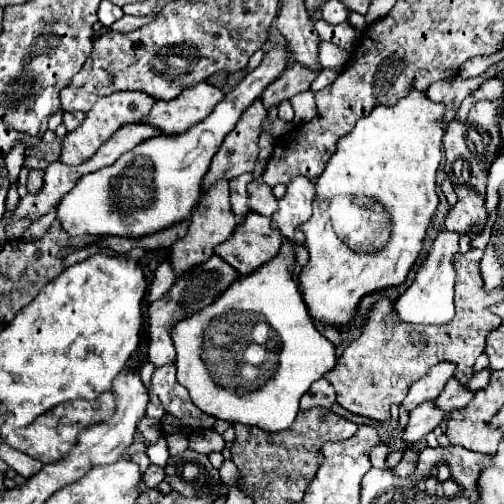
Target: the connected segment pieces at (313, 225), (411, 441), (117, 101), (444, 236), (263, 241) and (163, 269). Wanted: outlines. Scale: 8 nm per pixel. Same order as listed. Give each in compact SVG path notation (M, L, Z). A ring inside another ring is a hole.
M413 91L393 107L375 107L367 117L357 121L355 129L349 135L339 139L337 151L331 155L325 171L315 181L317 195L313 199L313 215L305 225L301 225L301 231L305 233L303 245L309 253L309 261L307 261L307 265L301 267L299 289L303 293L303 301L305 301L313 321L319 321L319 323L335 327L335 329L347 329L353 321L359 301L365 295L405 283L407 273L411 271L413 263L419 259L419 253L423 251L427 227L429 227L429 223L435 215L437 203L439 203L437 191L435 191L437 189L435 175L437 175L437 167L441 163L443 129L437 125L437 119L441 119L443 111L445 111L443 105L429 101L429 97L425 93ZM361 197L369 197L369 199L375 199L377 203L381 203L391 219L389 243L383 251L379 251L375 255L353 253L335 235L333 223L331 223L331 213L341 213L341 219L345 219L343 211L371 211L364 206Z
M433 401L419 405L415 411L411 411L401 441L405 443L407 449L415 447L427 433L431 433L437 425L441 425L441 419L443 419L443 411L437 409Z
M117 91L113 95L101 97L93 105L93 109L87 113L81 127L75 131L69 131L63 137L59 161L65 165L81 165L83 161L87 161L87 157L93 157L93 153L99 149L99 145L103 145L119 127L123 127L127 123L135 123L137 119L147 115L149 109L153 107L153 103L155 103L153 97L149 97L145 93L135 93L135 91Z
M441 229L437 239L433 241L431 253L421 265L413 285L395 301L395 315L401 323L423 323L423 325L443 325L453 319L455 305L453 305L453 287L455 287L455 269L453 269L453 255L457 253L457 233Z
M249 213L239 229L221 245L217 255L223 257L239 275L247 275L273 259L281 247L281 235L269 227L269 217Z
M165 261L165 263L161 263L161 265L157 267L155 277L153 277L153 281L151 281L149 289L147 289L147 303L165 297L165 293L171 289L173 283L175 283L175 281L173 281L173 269L171 269L171 265Z

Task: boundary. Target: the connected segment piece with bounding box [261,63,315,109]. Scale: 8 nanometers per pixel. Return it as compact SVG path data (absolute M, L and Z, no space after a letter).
M293 63L293 67L289 67L287 71L283 71L281 77L279 77L277 81L273 81L273 83L263 91L261 101L263 101L265 109L281 103L283 99L291 99L291 97L289 97L291 93L297 95L297 93L301 93L301 91L307 91L307 89L311 87L309 77L315 79L315 73L311 73L311 71L307 71L305 67Z

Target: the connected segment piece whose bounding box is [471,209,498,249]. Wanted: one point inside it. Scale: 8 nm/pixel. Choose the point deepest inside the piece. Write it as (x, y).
(481, 242)

